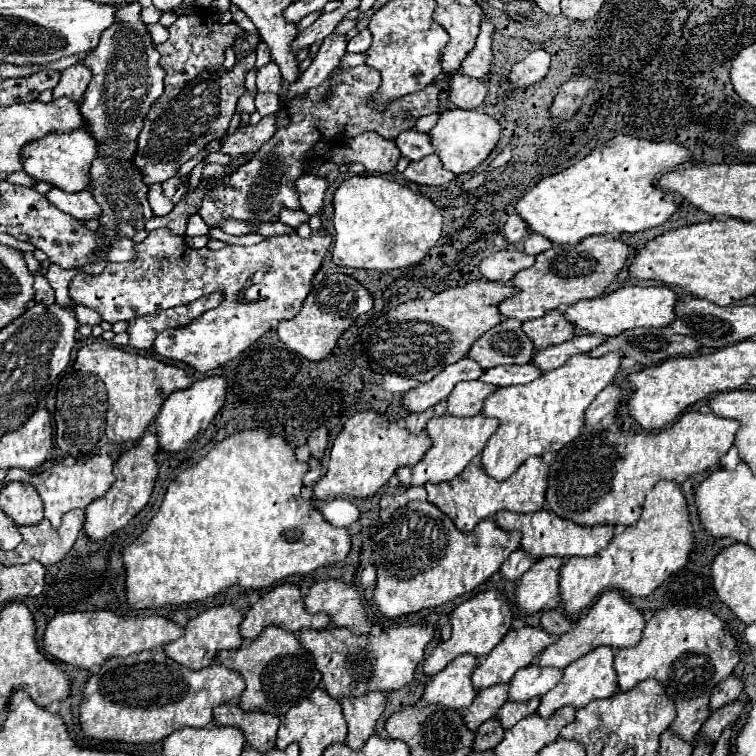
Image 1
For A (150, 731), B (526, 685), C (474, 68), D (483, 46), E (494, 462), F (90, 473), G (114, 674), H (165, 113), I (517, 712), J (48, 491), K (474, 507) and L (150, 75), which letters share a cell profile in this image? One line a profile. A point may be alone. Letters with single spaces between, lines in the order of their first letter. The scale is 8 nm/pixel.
A G
B
C D
E
F J
H
I
K
L

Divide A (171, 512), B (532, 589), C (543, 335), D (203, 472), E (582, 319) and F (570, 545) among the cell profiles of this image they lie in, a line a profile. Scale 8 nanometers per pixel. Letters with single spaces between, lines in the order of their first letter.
A D
B
C
E
F

